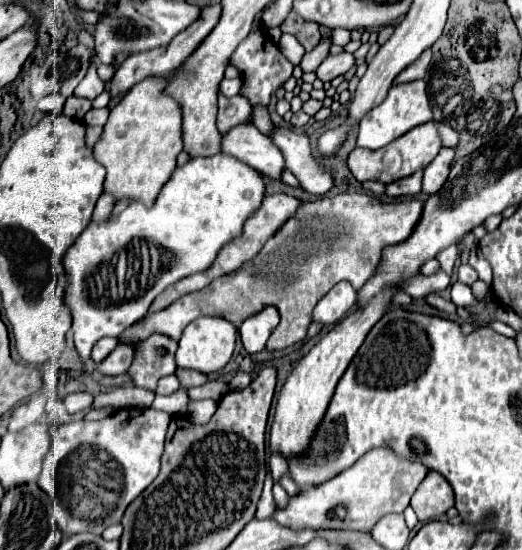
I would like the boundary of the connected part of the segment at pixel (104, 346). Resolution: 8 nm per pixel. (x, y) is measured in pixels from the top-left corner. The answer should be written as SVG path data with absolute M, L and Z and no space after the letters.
M104 338L104 340L100 340L98 344L96 344L96 348L92 350L92 360L94 360L94 364L100 364L114 348L118 346L118 342L116 340L112 340L112 338Z

